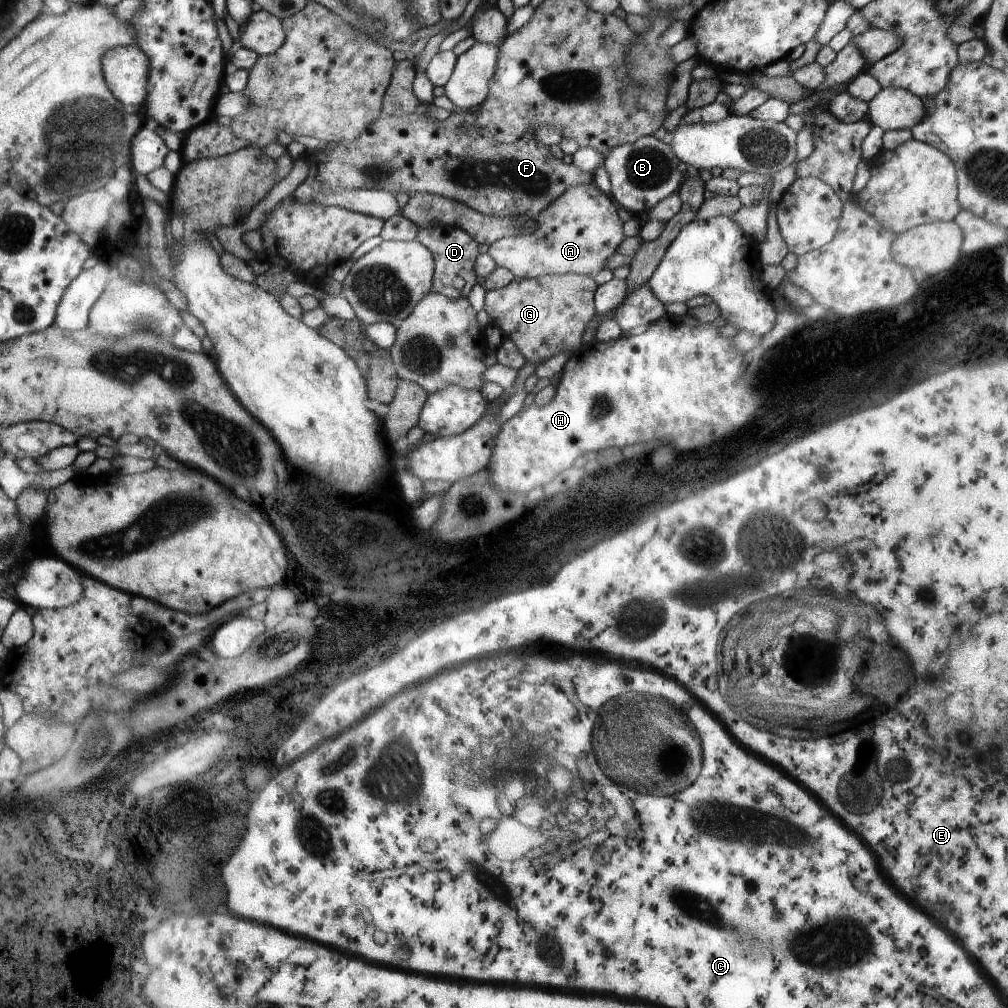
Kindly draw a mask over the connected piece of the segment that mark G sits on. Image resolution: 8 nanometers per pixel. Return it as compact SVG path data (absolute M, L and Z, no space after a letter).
M576 273L532 279L513 277L501 288L485 290L483 309L491 318L491 325L499 327L505 338L519 349L525 363L541 364L561 351L573 352L581 344L585 328L596 314L597 287L592 276Z

